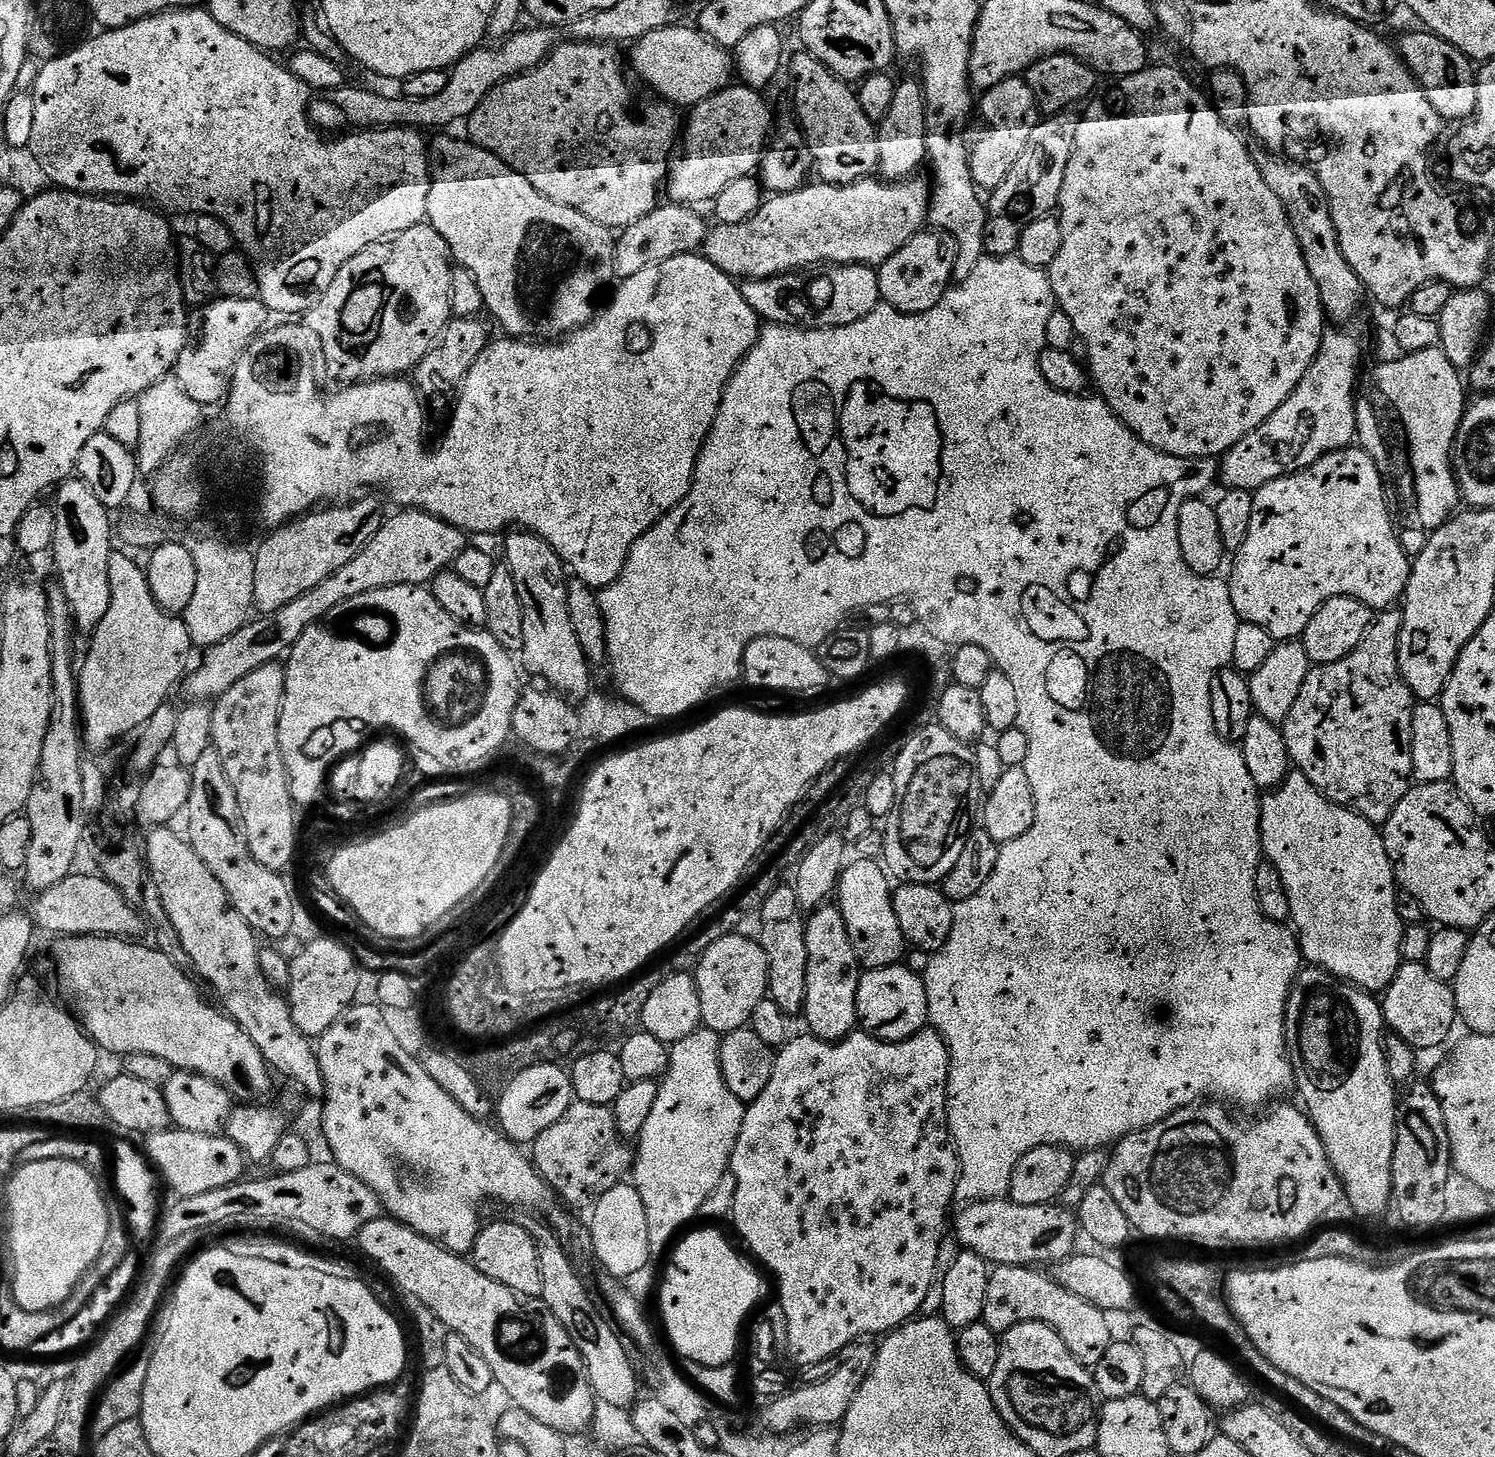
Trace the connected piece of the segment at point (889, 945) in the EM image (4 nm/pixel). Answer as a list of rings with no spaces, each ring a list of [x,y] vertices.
[[[854,859],[840,875],[840,883],[834,893],[838,907],[846,922],[850,942],[865,969],[888,968],[899,964],[906,956],[906,941],[902,926],[898,926],[898,914],[894,914],[893,885],[883,863],[875,860]]]

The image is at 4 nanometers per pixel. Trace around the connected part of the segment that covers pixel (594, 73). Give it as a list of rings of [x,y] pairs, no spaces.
[[[585,40],[561,42],[556,45],[552,55],[543,60],[537,68],[531,68],[528,72],[523,72],[520,76],[515,76],[512,80],[499,84],[466,121],[467,139],[482,150],[497,156],[503,164],[510,166],[510,170],[522,174],[522,178],[526,178],[526,182],[530,182],[530,186],[534,186],[534,190],[538,190],[538,194],[546,194],[546,198],[550,198],[554,202],[562,202],[562,206],[570,206],[574,210],[578,210],[578,214],[586,214],[586,218],[591,218],[593,222],[598,222],[613,230],[623,230],[626,226],[630,226],[630,222],[638,222],[638,218],[646,218],[646,214],[653,212],[661,203],[668,166],[674,156],[672,147],[675,144],[677,147],[678,137],[682,132],[682,116],[679,116],[681,113],[673,105],[652,94],[639,96],[636,93],[635,86],[628,81],[629,73],[626,71],[625,61],[624,64],[620,61],[620,52],[619,47],[610,44],[591,44]]]

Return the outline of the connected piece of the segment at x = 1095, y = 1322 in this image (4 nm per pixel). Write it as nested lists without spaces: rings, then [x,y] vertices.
[[[1001,1264],[993,1267],[988,1273],[983,1324],[997,1334],[1003,1334],[1022,1322],[1042,1322],[1054,1329],[1062,1342],[1066,1342],[1066,1350],[1070,1350],[1080,1364],[1096,1365],[1114,1343],[1109,1313],[1078,1298],[1078,1294],[1070,1294],[1070,1290],[1044,1272],[1047,1271],[1032,1266],[1023,1268]]]

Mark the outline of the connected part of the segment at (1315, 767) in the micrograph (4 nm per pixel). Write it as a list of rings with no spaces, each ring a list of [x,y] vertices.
[[[1393,606],[1385,608],[1373,619],[1372,628],[1366,630],[1366,638],[1358,642],[1358,646],[1346,658],[1342,658],[1333,664],[1318,664],[1313,666],[1309,672],[1306,682],[1302,682],[1302,694],[1298,694],[1298,702],[1294,702],[1290,714],[1284,719],[1282,731],[1286,750],[1290,754],[1293,765],[1305,776],[1307,780],[1317,788],[1327,800],[1333,800],[1344,808],[1349,808],[1352,812],[1358,813],[1362,818],[1366,818],[1370,823],[1377,826],[1387,824],[1390,814],[1402,802],[1406,795],[1412,779],[1412,709],[1414,707],[1414,697],[1408,691],[1406,682],[1400,677],[1400,635],[1402,634],[1402,622],[1404,613],[1399,607]]]

